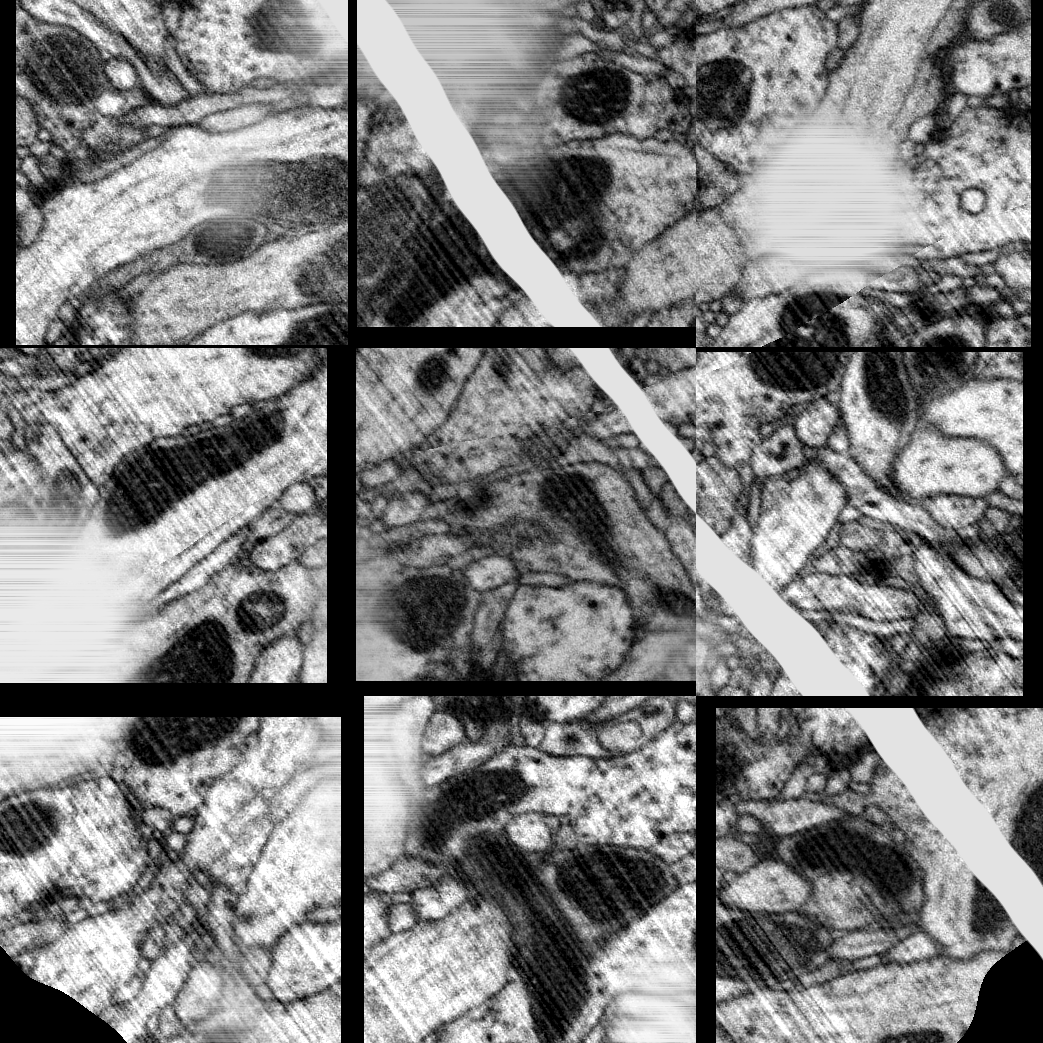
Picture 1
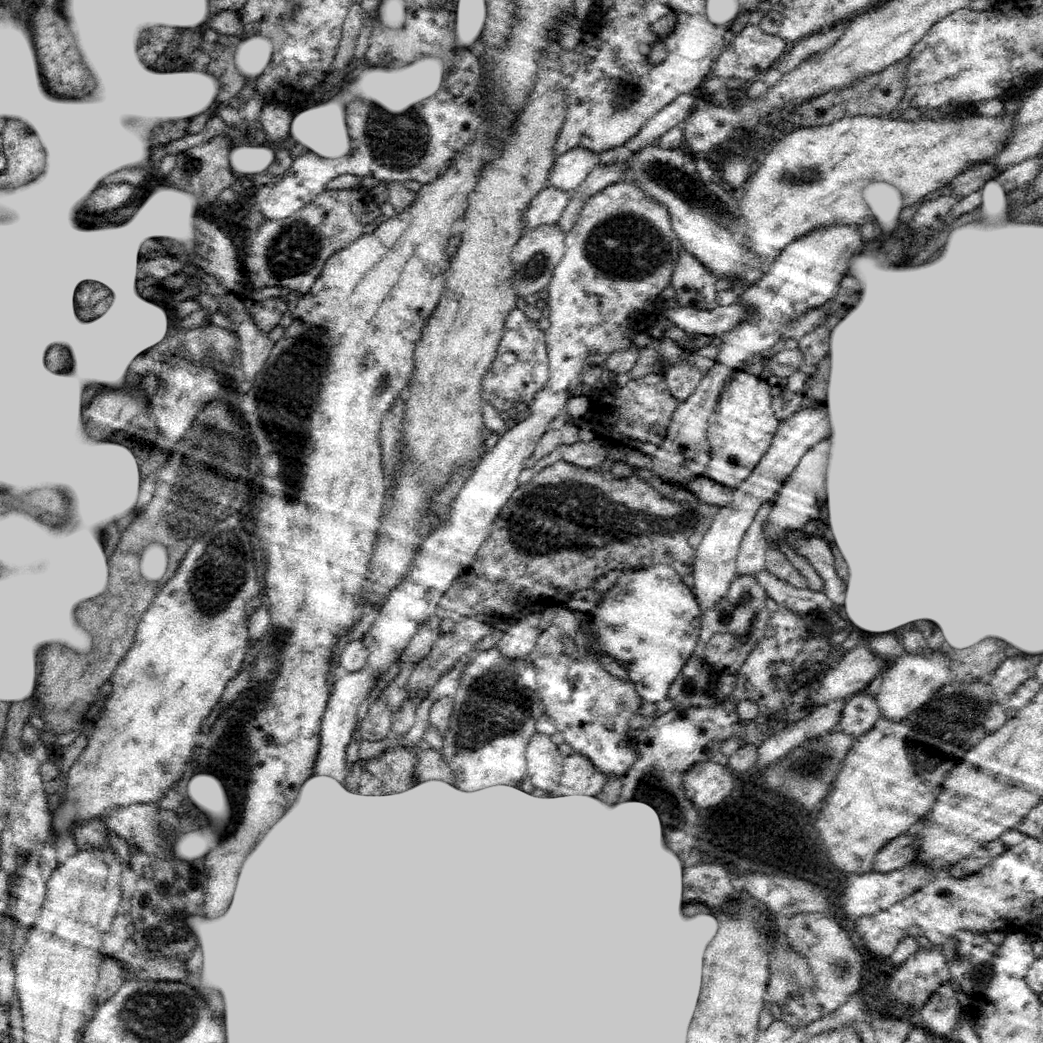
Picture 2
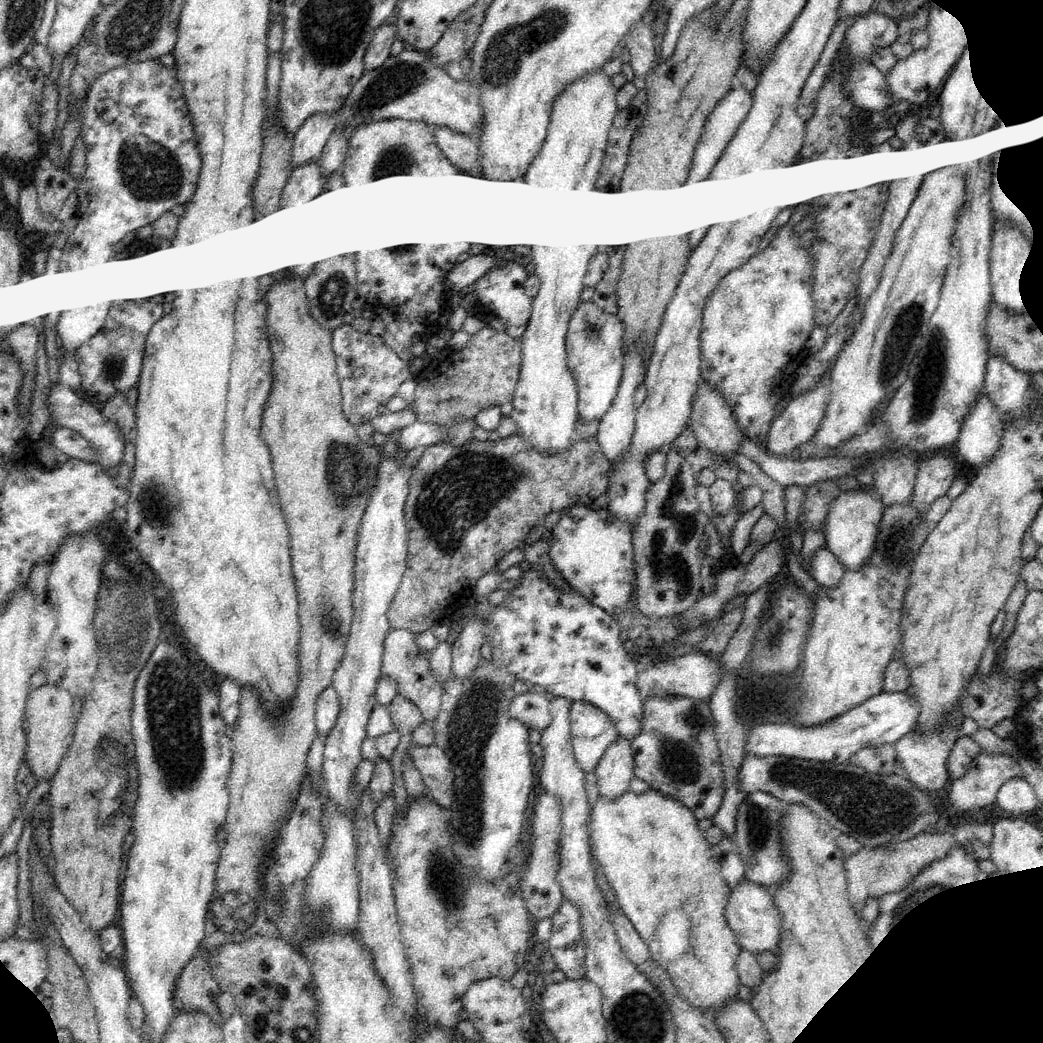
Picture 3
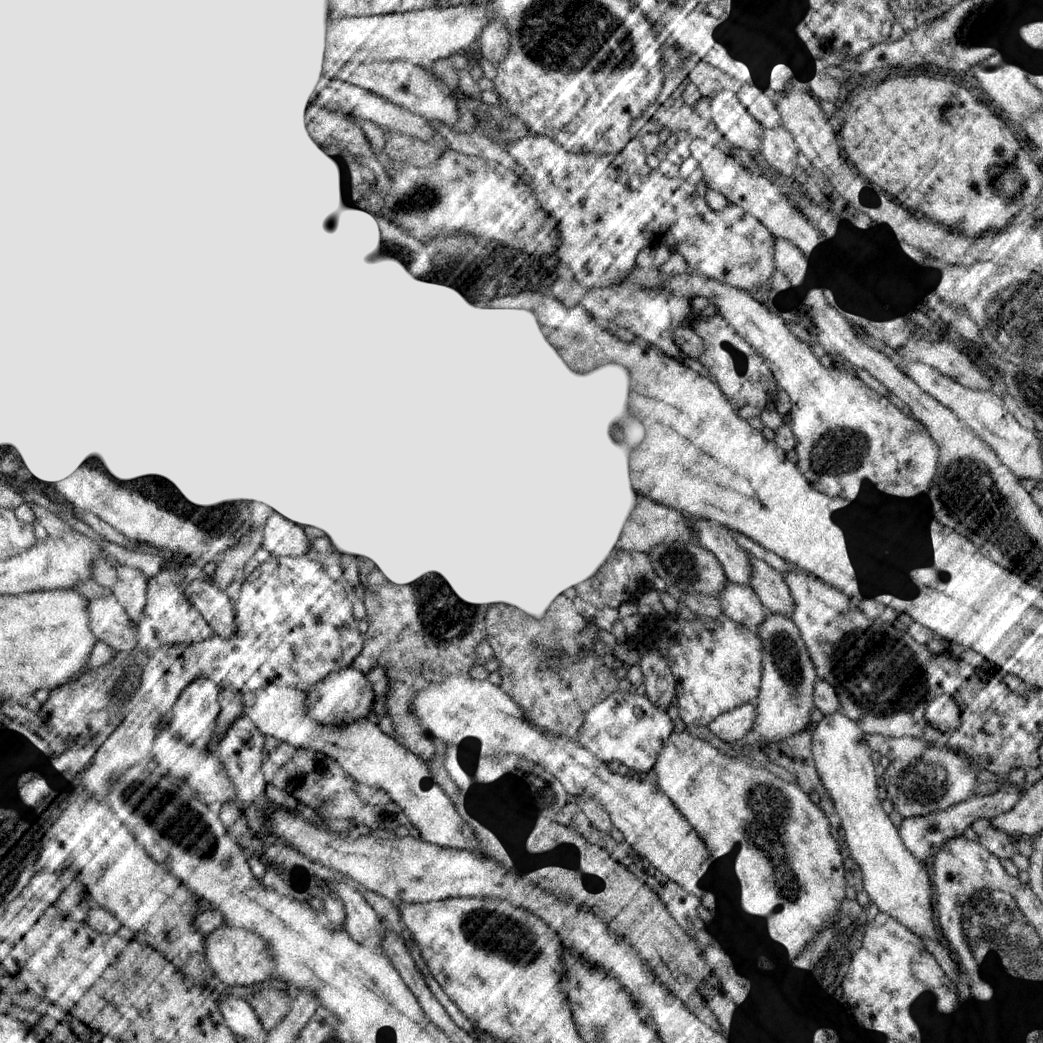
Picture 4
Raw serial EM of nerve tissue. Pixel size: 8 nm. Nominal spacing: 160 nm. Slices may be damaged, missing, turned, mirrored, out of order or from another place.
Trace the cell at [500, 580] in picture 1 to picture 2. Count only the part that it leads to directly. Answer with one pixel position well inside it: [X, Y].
[522, 637]

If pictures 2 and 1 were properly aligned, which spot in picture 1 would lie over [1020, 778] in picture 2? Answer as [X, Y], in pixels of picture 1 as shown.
[767, 1035]

